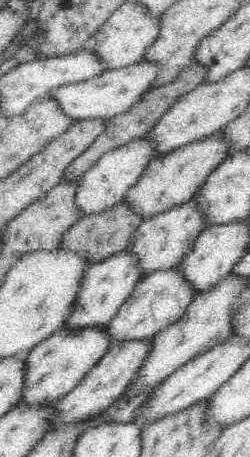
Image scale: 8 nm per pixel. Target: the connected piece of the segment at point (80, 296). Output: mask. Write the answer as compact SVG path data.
M127 249L123 252L114 253L102 262L87 265L80 277L79 289L71 304L71 309L61 322L60 329L72 332L72 330L104 327L131 295L140 278L142 276L135 267L135 258L127 252Z

